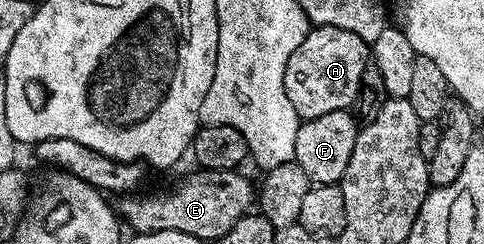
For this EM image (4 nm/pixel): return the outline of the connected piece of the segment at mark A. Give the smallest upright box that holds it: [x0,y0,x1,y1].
[284,27,371,120]

